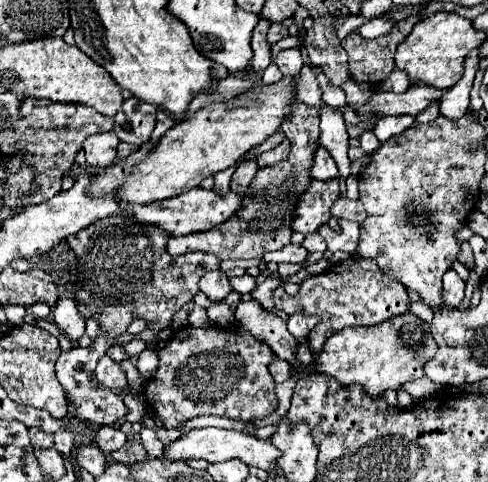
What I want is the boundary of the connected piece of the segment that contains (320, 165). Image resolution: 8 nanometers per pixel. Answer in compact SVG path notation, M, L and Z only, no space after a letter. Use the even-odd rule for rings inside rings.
M318 147L316 149L316 155L314 155L314 163L310 167L310 175L314 179L332 179L332 177L338 177L338 167L332 159L332 155L324 149L324 147Z

